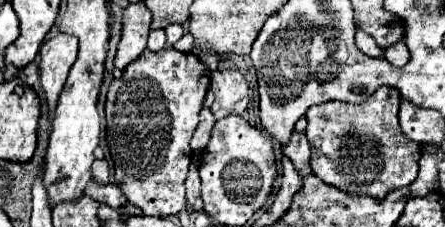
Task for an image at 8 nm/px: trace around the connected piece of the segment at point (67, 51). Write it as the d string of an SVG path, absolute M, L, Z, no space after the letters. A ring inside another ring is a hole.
M59 33L41 45L41 85L49 103L49 119L55 115L57 97L65 85L67 73L77 59L77 39Z

